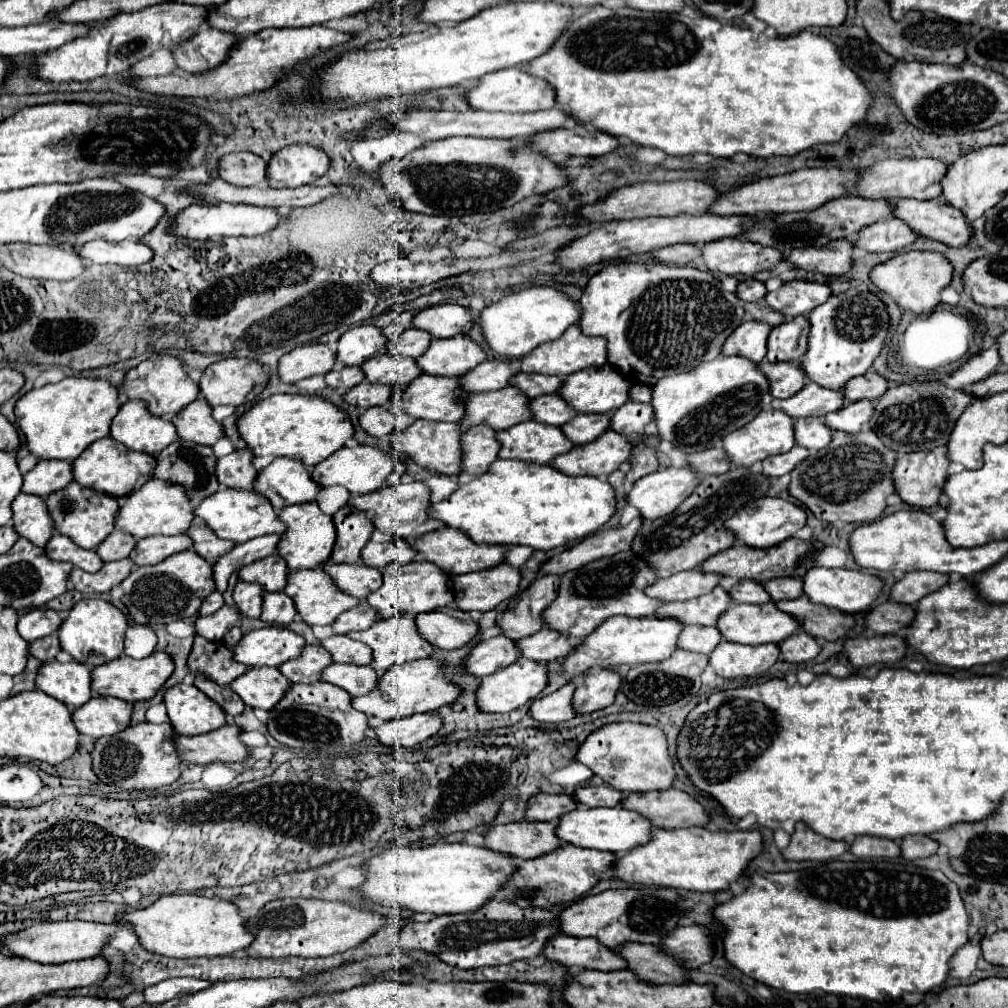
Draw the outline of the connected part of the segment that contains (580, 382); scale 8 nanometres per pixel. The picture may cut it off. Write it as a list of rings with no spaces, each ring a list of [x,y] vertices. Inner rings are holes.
[[[602,365],[564,377],[558,395],[576,413],[610,413],[630,399],[628,389],[630,383],[612,365]]]

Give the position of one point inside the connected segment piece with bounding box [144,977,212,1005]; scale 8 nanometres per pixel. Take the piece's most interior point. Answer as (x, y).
(173, 988)

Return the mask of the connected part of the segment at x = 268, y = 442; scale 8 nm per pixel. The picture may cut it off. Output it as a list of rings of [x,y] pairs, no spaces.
[[[270,395],[268,399],[256,401],[246,413],[238,417],[238,433],[246,441],[253,453],[253,465],[260,471],[268,466],[276,457],[296,457],[306,467],[314,467],[334,451],[338,451],[354,433],[352,423],[344,411],[340,411],[334,403],[326,401],[324,397],[310,397],[310,395]]]

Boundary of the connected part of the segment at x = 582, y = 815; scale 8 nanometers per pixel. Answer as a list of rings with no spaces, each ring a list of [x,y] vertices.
[[[580,807],[580,809],[560,817],[560,825],[558,825],[556,833],[564,843],[624,855],[624,853],[632,851],[634,847],[648,843],[650,833],[652,833],[652,821],[640,813],[628,811],[624,807],[612,807],[612,809],[608,809],[608,807],[604,807],[604,809]]]

